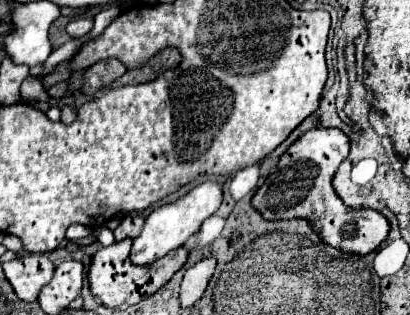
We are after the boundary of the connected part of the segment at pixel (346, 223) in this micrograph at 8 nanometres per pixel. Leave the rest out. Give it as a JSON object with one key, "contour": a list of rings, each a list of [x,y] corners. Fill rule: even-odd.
{"contour":[[[339,128],[307,130],[279,160],[277,172],[271,172],[253,196],[253,206],[265,220],[307,218],[323,242],[343,252],[369,254],[381,246],[389,234],[387,218],[377,210],[351,210],[335,194],[331,180],[339,164],[349,154],[349,138]],[[315,214],[315,218],[313,218]]]}

